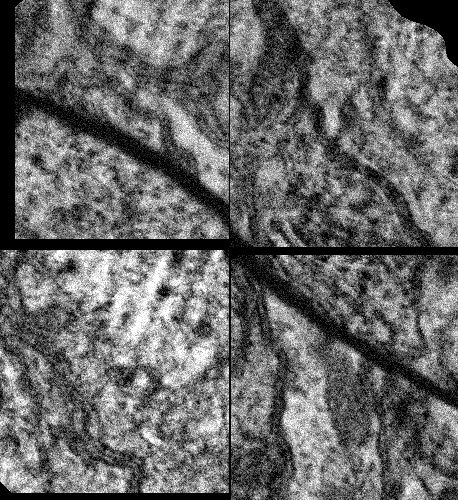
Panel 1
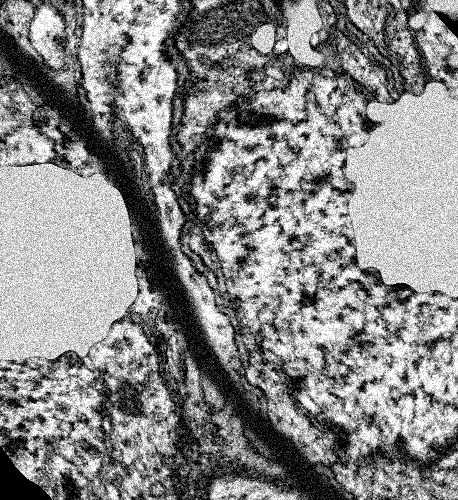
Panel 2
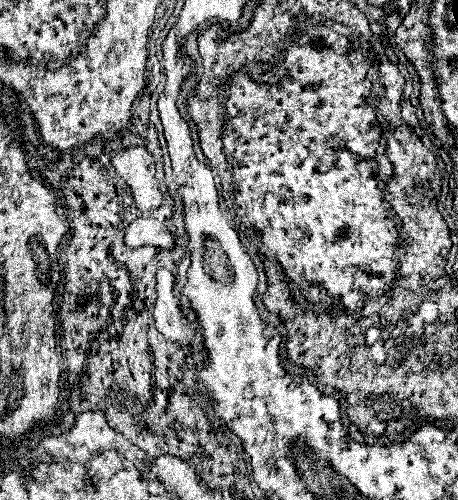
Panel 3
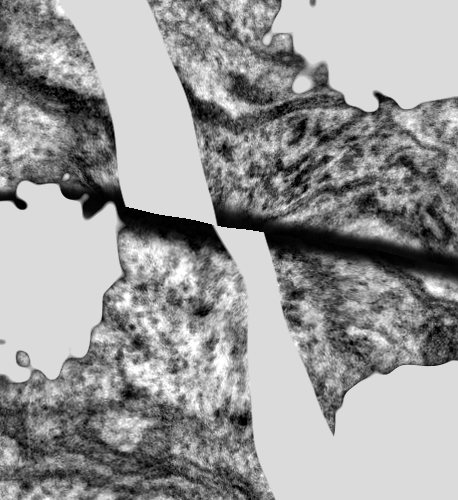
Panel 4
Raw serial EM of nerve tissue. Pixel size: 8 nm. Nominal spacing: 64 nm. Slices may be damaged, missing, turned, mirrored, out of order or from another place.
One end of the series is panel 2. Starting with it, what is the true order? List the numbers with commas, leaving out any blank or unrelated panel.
2, 1, 4, 3

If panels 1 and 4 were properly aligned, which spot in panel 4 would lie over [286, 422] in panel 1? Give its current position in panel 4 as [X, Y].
[434, 288]

